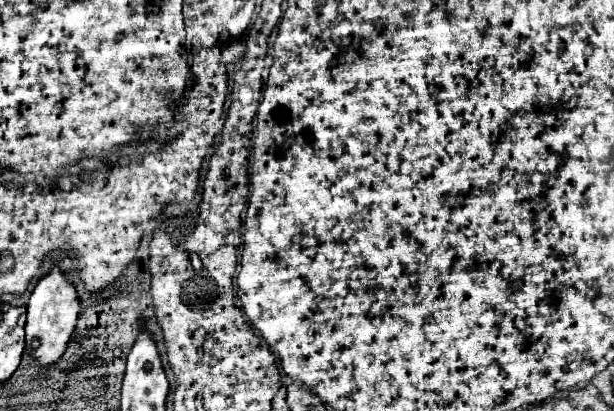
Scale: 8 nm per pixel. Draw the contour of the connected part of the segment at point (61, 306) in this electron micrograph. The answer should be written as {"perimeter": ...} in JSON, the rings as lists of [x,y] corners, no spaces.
{"perimeter":[[[54,265],[44,277],[38,279],[30,301],[26,319],[26,349],[38,359],[40,365],[56,363],[66,351],[66,343],[74,333],[76,317],[80,315],[80,299],[76,287],[68,281],[68,273]]]}

